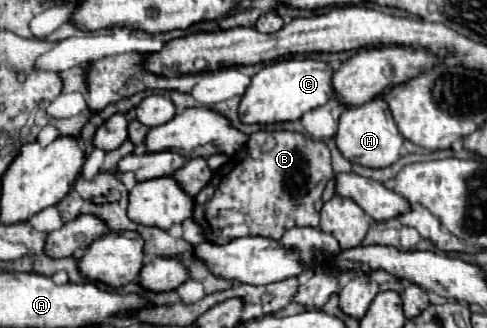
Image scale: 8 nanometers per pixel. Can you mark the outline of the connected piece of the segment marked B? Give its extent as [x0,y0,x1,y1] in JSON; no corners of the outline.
[193,130,331,244]

